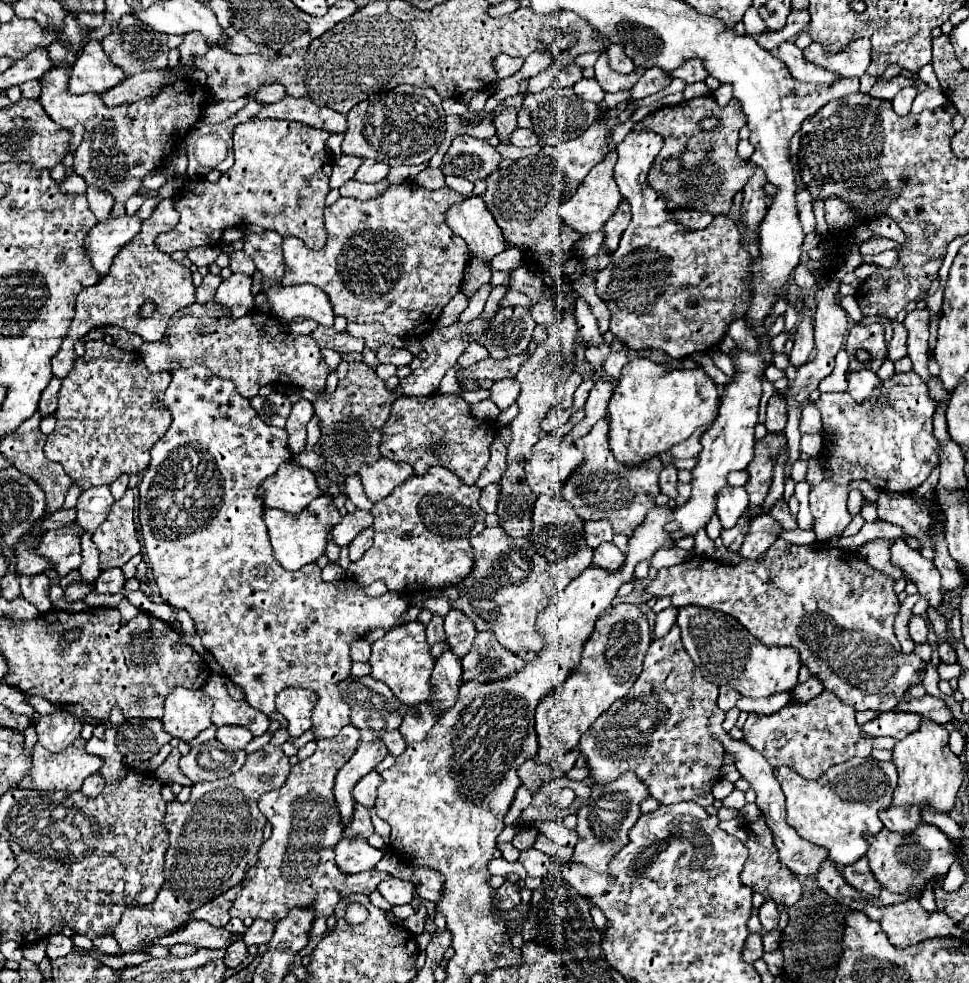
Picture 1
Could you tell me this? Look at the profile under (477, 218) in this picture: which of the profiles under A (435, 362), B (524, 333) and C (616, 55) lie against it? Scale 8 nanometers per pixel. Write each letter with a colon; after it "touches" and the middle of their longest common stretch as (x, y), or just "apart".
A: apart
B: apart
C: apart

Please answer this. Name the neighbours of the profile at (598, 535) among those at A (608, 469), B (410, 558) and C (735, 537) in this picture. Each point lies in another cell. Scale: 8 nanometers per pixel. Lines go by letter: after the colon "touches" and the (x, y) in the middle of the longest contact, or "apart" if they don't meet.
A: touches (602, 519)
B: apart
C: apart

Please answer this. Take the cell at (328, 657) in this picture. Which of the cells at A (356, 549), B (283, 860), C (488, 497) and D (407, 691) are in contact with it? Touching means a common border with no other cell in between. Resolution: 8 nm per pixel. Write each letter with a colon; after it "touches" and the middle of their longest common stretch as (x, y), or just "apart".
A: apart
B: touches (333, 736)
C: apart
D: touches (393, 627)

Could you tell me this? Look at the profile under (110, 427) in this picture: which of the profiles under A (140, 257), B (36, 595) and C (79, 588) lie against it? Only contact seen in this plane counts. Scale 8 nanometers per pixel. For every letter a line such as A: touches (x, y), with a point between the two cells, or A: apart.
A: touches (72, 369)
B: apart
C: apart

